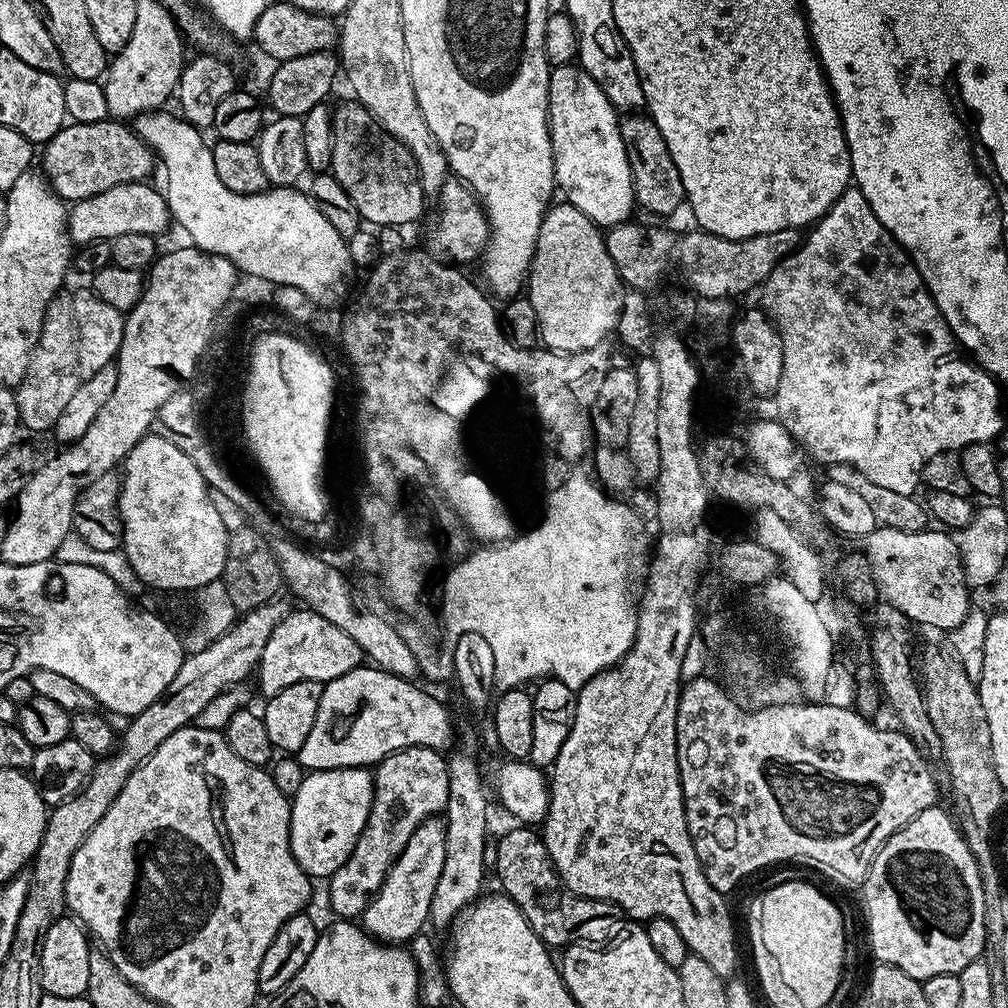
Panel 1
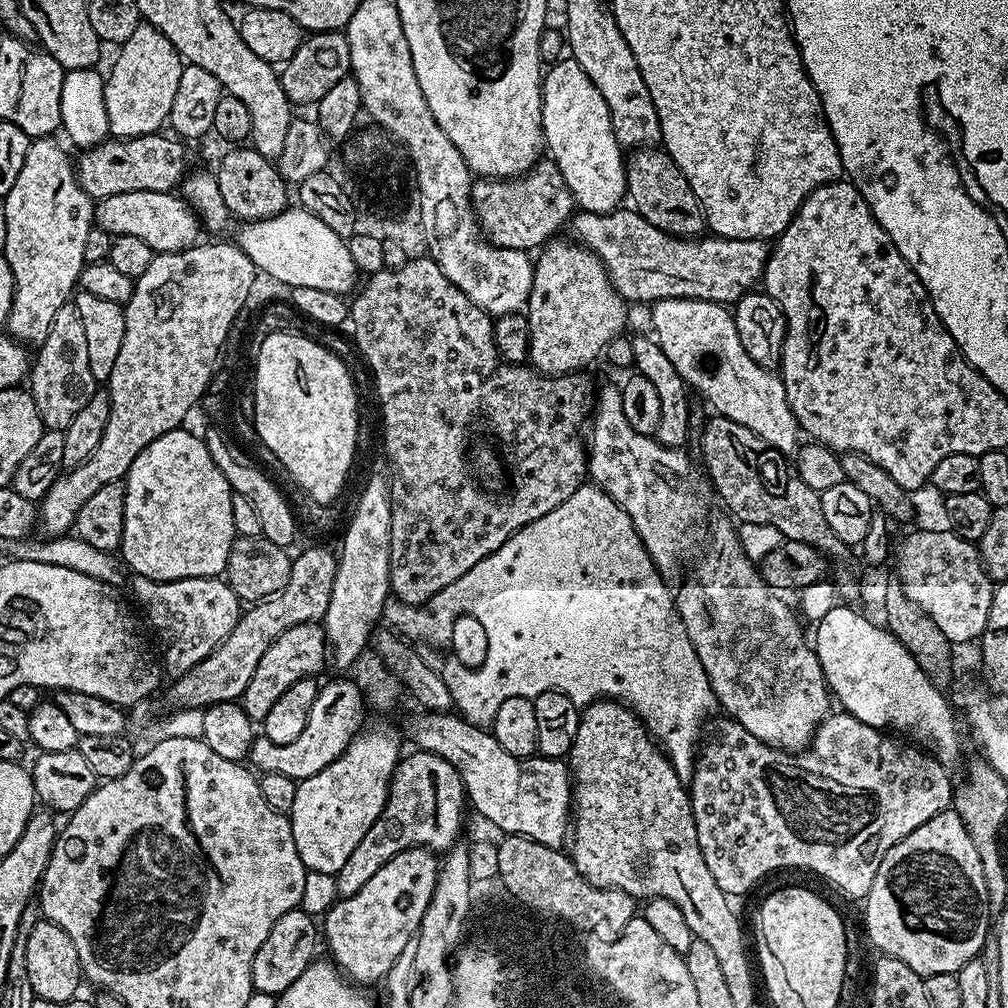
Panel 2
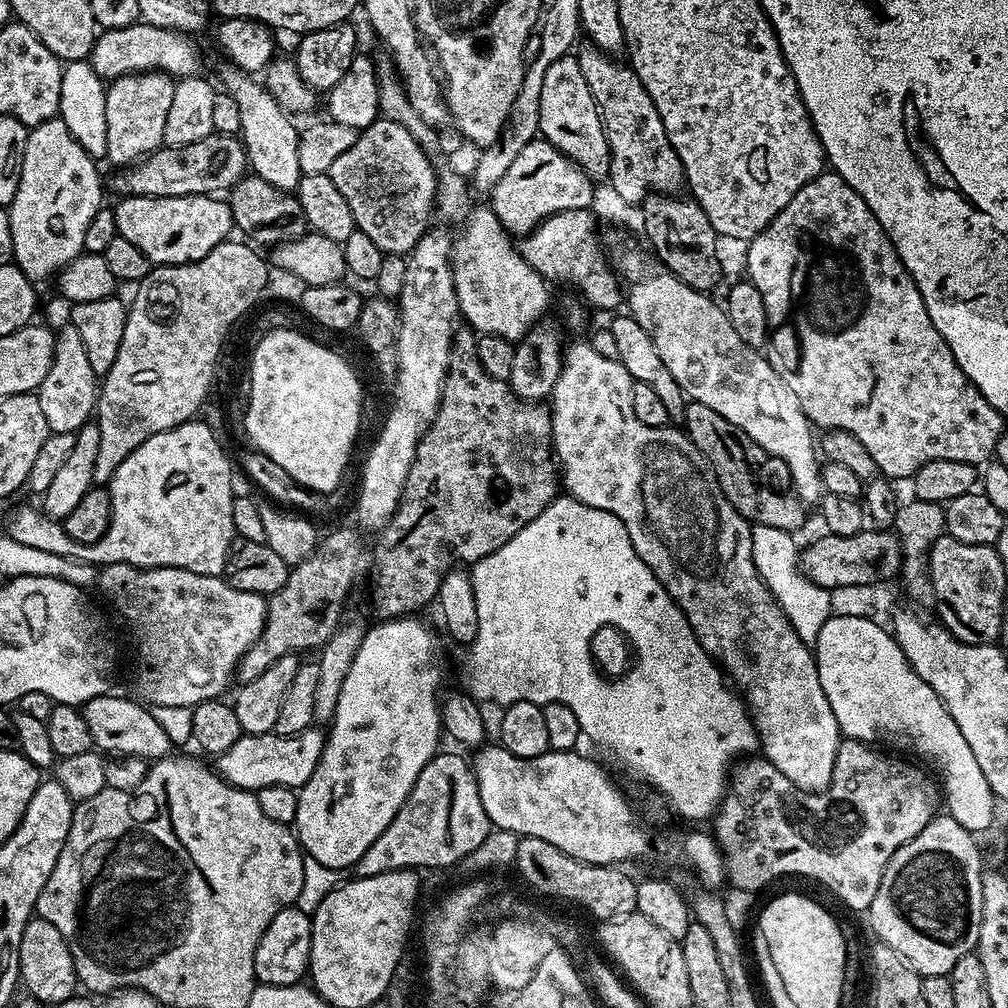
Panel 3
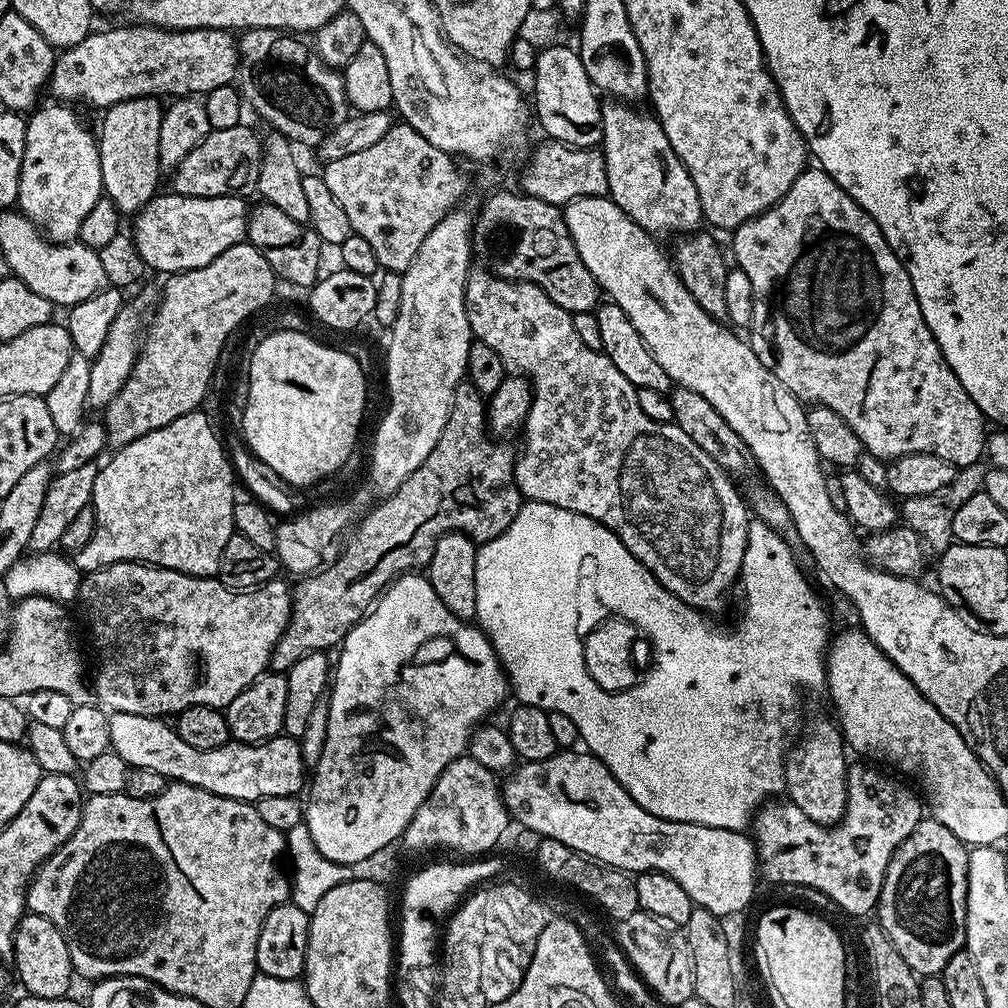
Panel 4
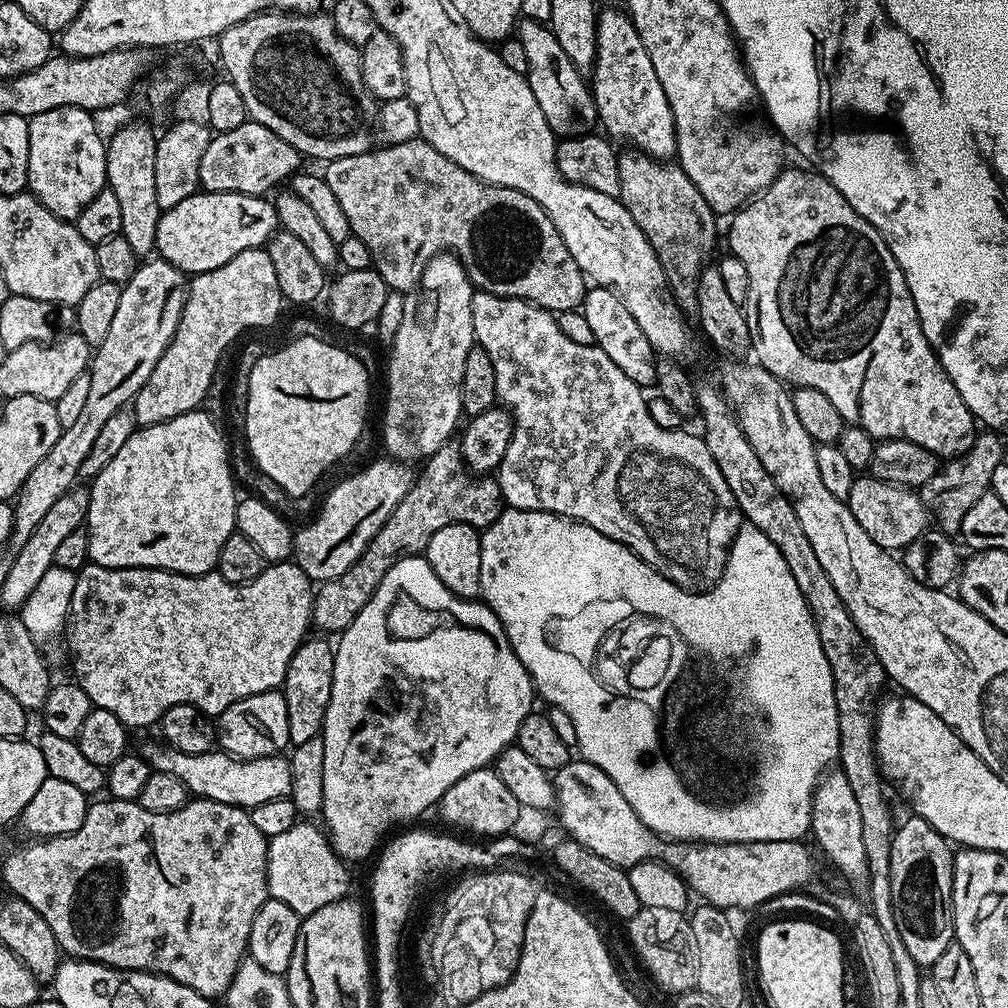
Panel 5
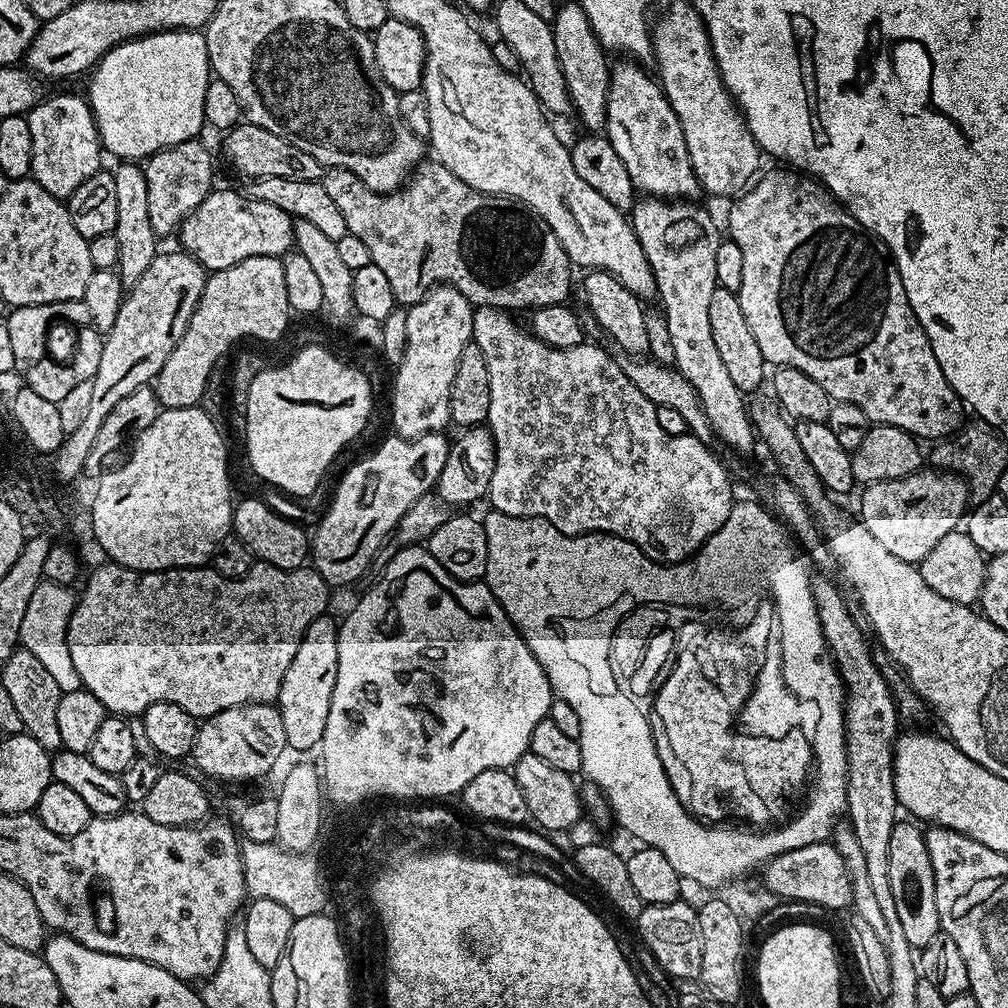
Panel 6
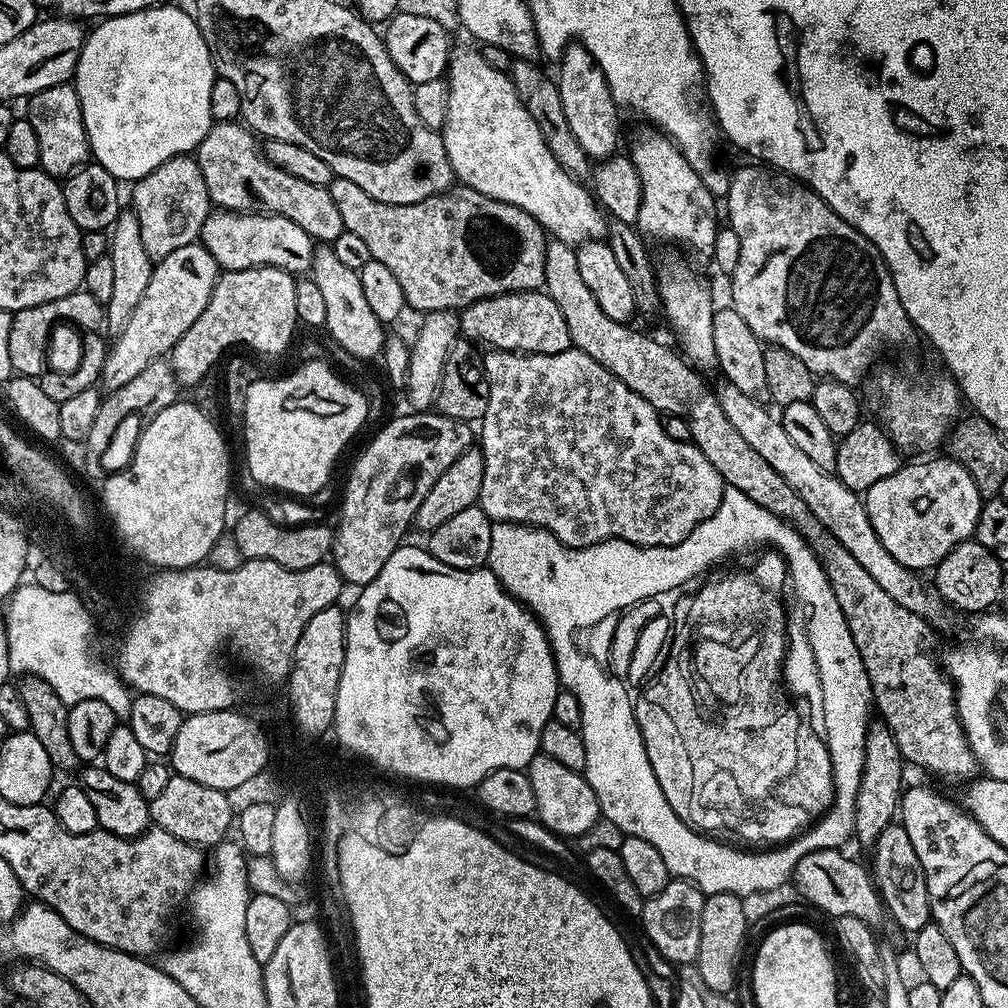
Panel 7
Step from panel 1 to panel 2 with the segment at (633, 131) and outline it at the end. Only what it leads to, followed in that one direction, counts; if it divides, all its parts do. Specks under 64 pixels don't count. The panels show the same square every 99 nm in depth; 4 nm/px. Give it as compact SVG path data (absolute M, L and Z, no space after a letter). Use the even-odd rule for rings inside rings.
M645 146L635 149L627 157L626 171L627 199L634 211L642 218L646 218L646 222L650 222L650 226L681 238L696 238L705 231L704 212L700 208L694 190L690 190L690 182L686 182L686 174L682 174L674 158L669 156L663 147Z

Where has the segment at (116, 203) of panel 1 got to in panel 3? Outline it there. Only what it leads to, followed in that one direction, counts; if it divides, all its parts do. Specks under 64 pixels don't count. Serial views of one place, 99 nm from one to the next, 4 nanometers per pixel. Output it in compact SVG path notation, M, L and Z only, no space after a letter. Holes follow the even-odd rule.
M125 196L119 202L121 204L118 206L115 205L114 208L117 233L122 238L128 239L129 242L134 242L134 246L138 246L138 250L142 250L142 254L146 254L146 258L156 266L161 264L189 264L191 260L206 258L206 254L210 254L210 250L214 250L214 246L218 246L223 240L229 239L234 232L232 207L228 205L227 199L224 198L213 198L212 196L171 196L170 198L158 198L157 196Z

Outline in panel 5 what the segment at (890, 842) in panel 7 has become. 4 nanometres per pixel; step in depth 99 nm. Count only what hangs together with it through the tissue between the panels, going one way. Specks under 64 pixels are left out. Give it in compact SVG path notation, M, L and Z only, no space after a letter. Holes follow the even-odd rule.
M912 814L909 820L895 825L892 833L892 849L890 850L890 894L894 918L898 926L898 934L902 934L902 942L906 950L910 950L910 958L921 966L931 966L938 962L938 957L946 951L946 946L954 943L956 931L952 917L952 858L954 848L942 834L930 826L922 817Z

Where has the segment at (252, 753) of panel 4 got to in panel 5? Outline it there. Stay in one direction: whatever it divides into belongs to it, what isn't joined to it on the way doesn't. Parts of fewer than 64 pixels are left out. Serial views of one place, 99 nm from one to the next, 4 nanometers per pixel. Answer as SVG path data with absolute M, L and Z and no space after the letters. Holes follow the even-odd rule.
M157 742L146 745L142 755L149 768L174 774L174 778L182 778L193 797L226 802L230 806L250 810L254 806L262 806L262 802L288 796L292 790L288 756L284 754L240 760L223 750L213 750L206 754L182 754L163 742Z

